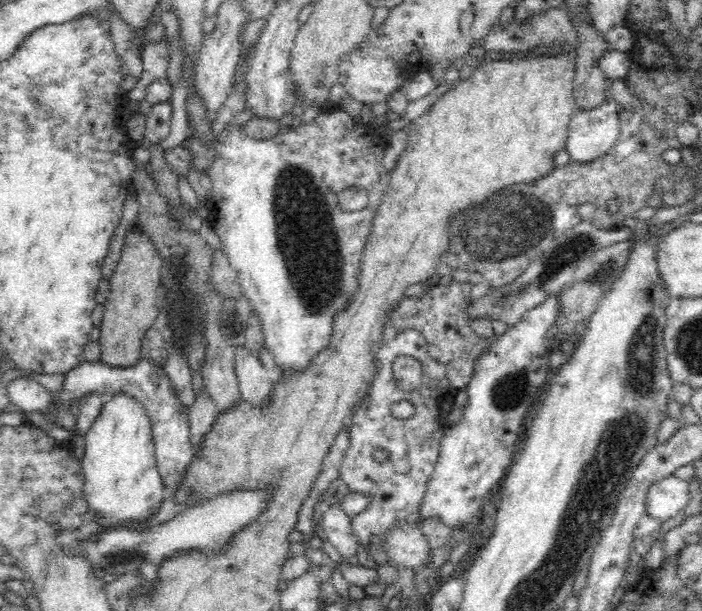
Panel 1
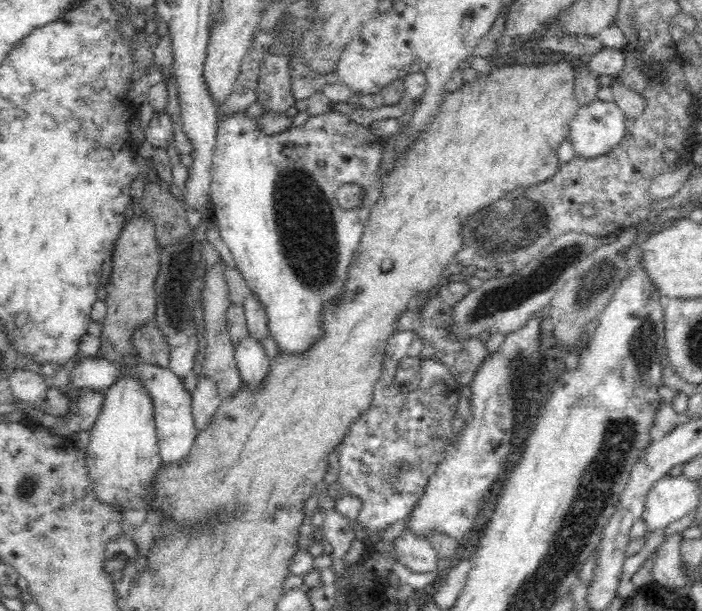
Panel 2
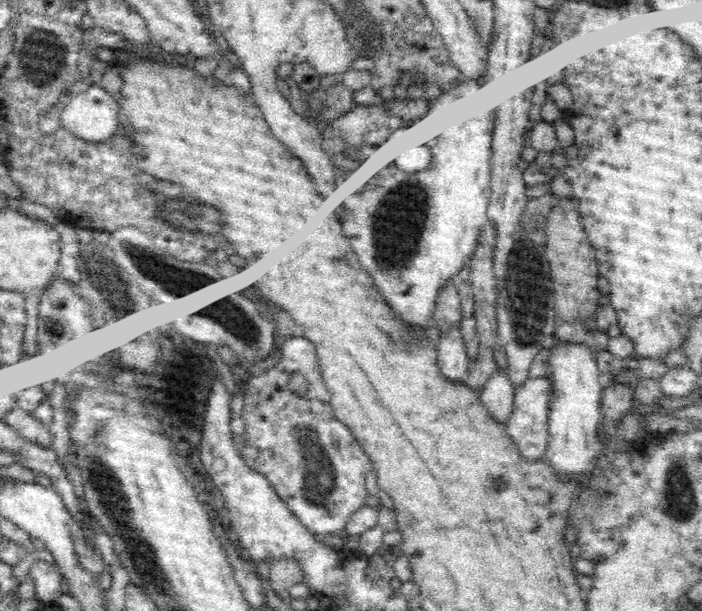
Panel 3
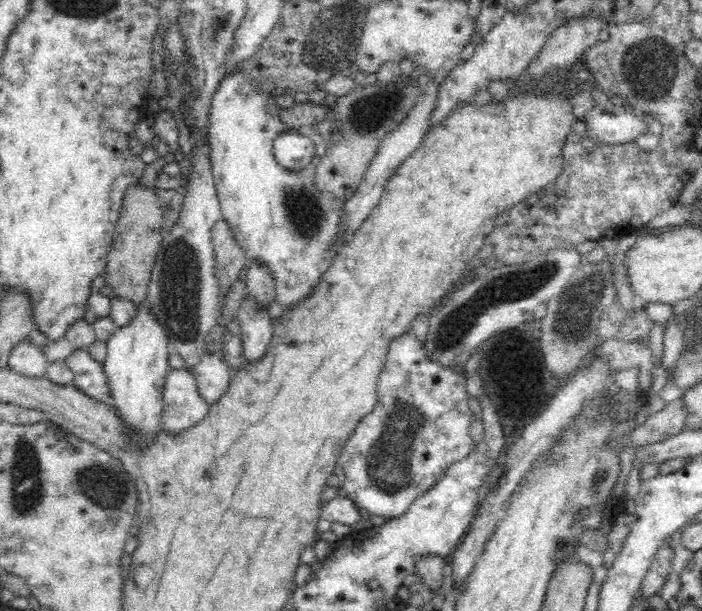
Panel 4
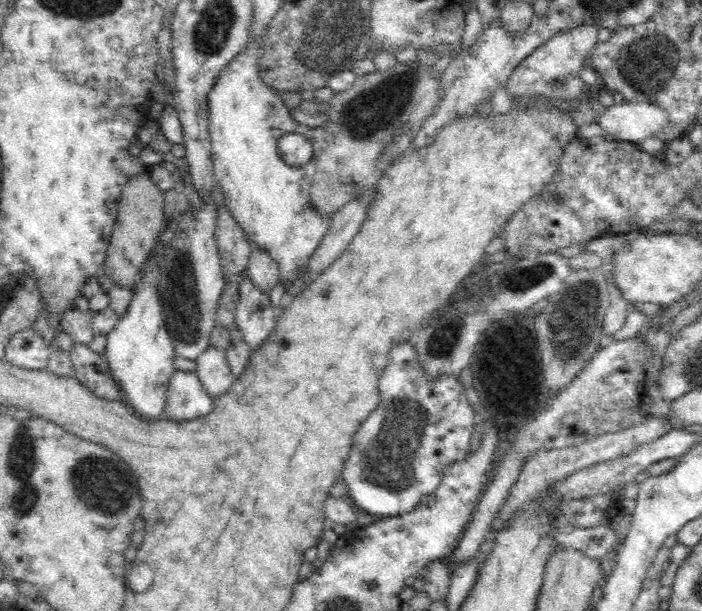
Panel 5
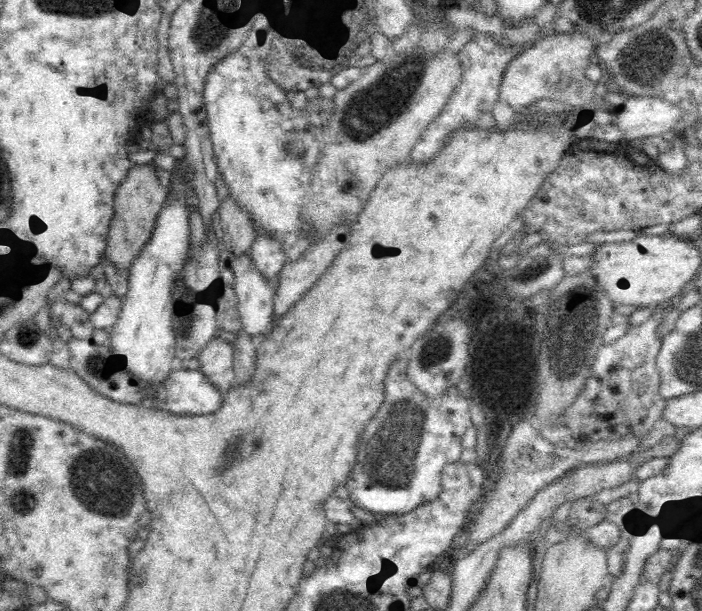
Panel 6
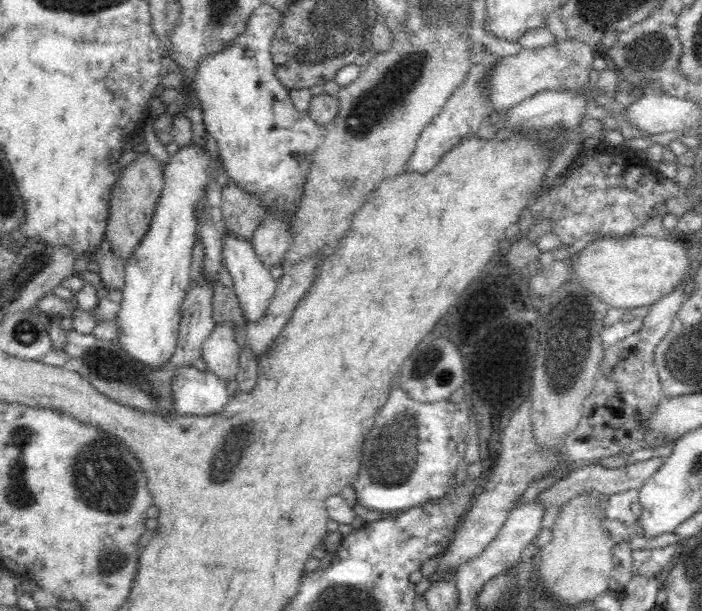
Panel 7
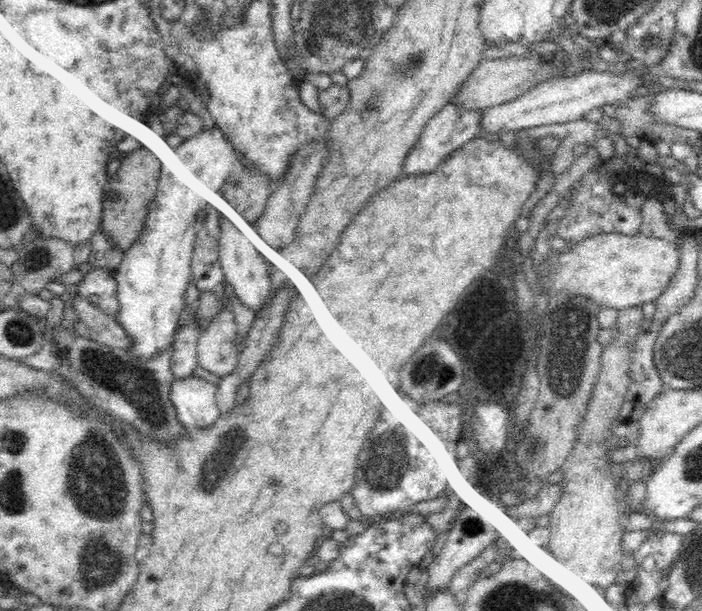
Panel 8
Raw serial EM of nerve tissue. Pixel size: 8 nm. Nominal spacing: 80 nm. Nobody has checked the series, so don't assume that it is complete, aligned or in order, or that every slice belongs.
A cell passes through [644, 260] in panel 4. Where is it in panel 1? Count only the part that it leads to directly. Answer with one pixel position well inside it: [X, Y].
[695, 260]

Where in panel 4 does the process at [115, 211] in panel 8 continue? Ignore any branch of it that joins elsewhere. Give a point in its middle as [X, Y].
[138, 236]

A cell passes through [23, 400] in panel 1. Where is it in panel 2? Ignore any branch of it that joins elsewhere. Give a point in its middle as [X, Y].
[29, 385]

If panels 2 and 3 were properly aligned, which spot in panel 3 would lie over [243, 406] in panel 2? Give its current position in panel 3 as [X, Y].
[463, 416]

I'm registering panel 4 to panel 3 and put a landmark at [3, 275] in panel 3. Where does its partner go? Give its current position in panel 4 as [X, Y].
[692, 285]

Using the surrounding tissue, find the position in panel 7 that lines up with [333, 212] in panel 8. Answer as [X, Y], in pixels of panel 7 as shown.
[330, 215]

